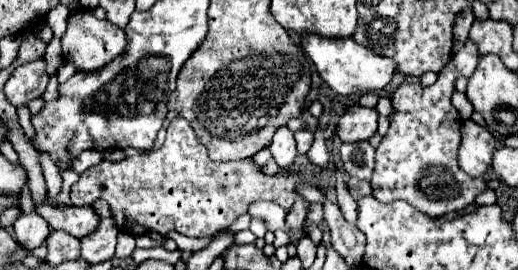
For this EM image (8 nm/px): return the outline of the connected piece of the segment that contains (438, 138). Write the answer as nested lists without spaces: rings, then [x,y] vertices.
[[[467,42],[453,54],[453,58],[437,74],[433,86],[421,84],[401,84],[393,94],[393,106],[397,114],[391,118],[389,132],[383,136],[375,154],[375,172],[371,178],[373,196],[379,202],[405,200],[419,212],[439,218],[455,214],[467,208],[475,198],[487,190],[487,174],[481,178],[471,178],[461,170],[457,160],[457,150],[461,142],[461,116],[451,104],[455,92],[455,82],[459,78],[469,78],[479,62],[479,50],[475,42]]]

